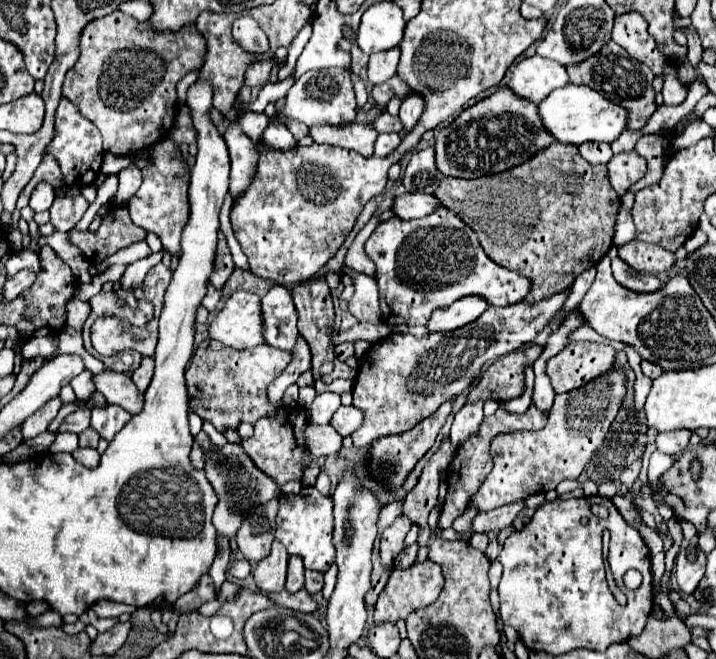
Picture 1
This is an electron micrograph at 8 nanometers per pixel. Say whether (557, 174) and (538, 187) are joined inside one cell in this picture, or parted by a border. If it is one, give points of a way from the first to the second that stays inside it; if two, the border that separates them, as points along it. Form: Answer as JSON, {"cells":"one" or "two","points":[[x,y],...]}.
{"cells":"one","points":[[547,182]]}

